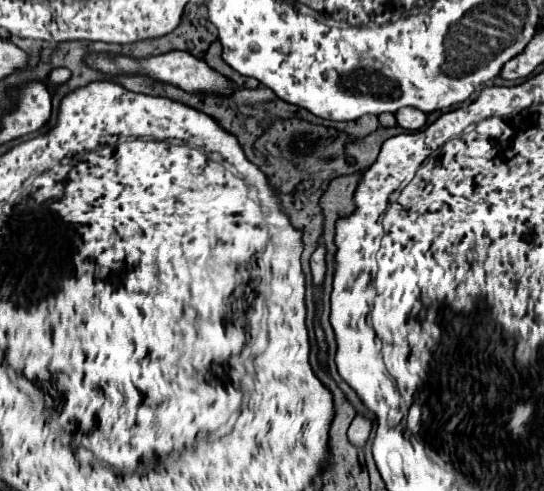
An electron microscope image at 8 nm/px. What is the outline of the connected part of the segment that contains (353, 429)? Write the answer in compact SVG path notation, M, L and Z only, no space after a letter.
M356 415L356 419L352 421L352 425L348 429L348 441L356 447L364 447L366 439L370 435L370 429L372 429L372 421L368 421L362 415Z

